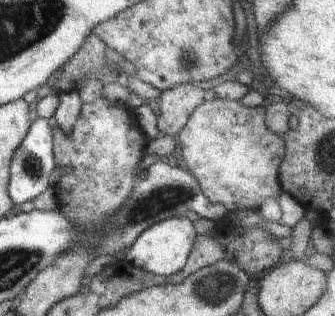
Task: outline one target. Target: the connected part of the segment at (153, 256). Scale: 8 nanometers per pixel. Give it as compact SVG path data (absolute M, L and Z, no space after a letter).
M186 216L172 217L160 221L149 226L138 235L122 260L126 260L136 268L153 275L163 277L175 275L175 272L182 270L182 267L186 264L197 235L193 222Z

